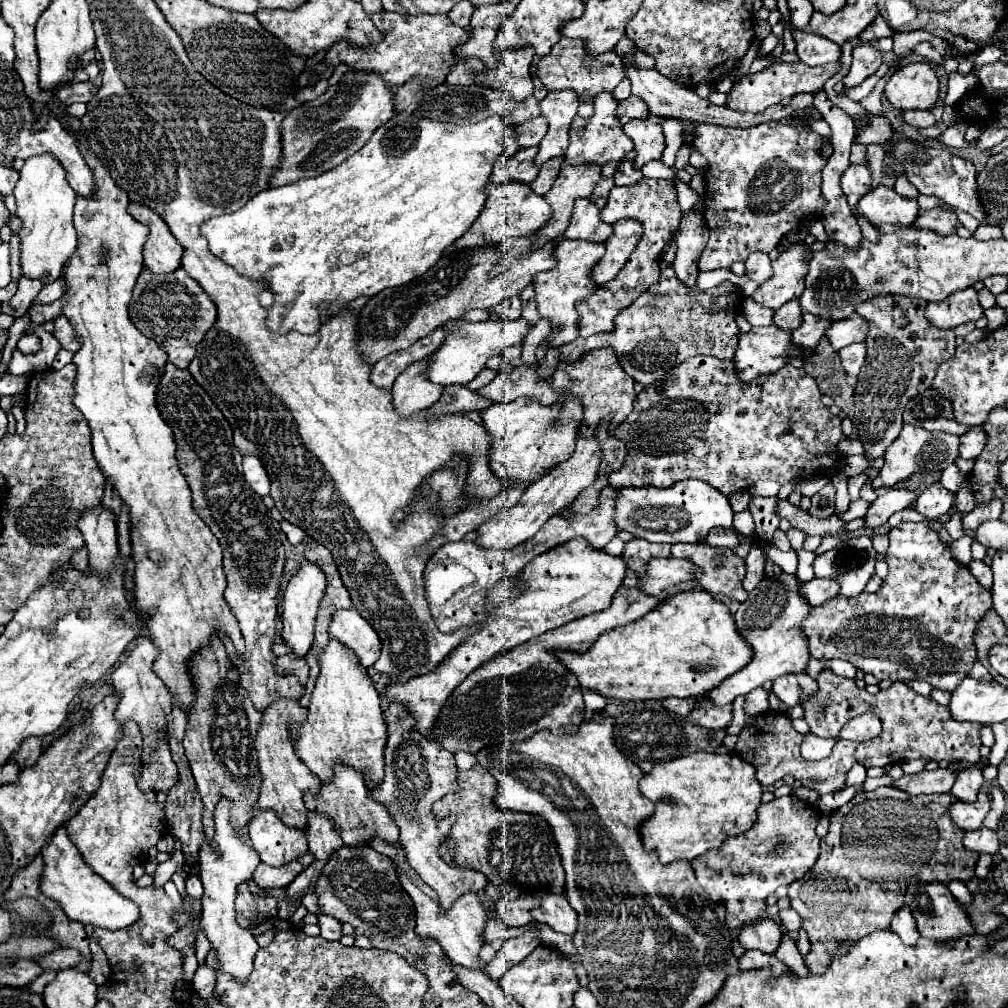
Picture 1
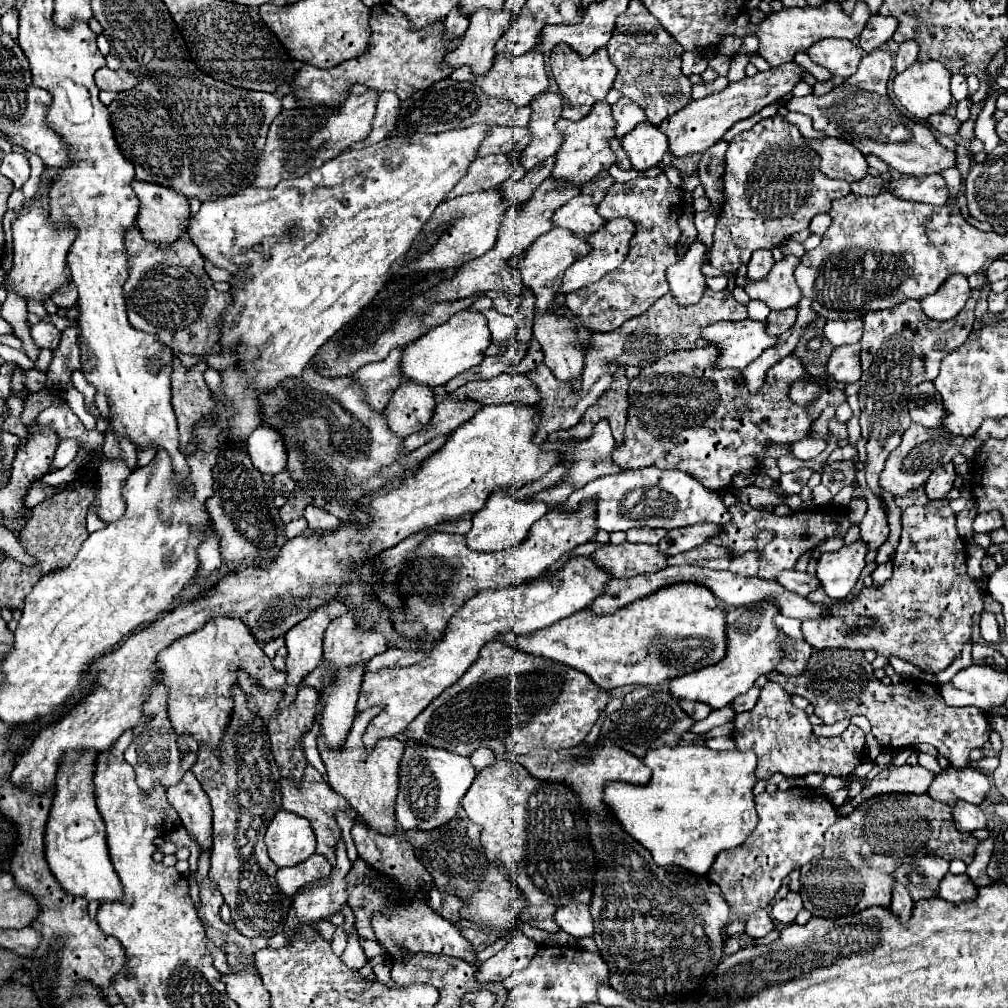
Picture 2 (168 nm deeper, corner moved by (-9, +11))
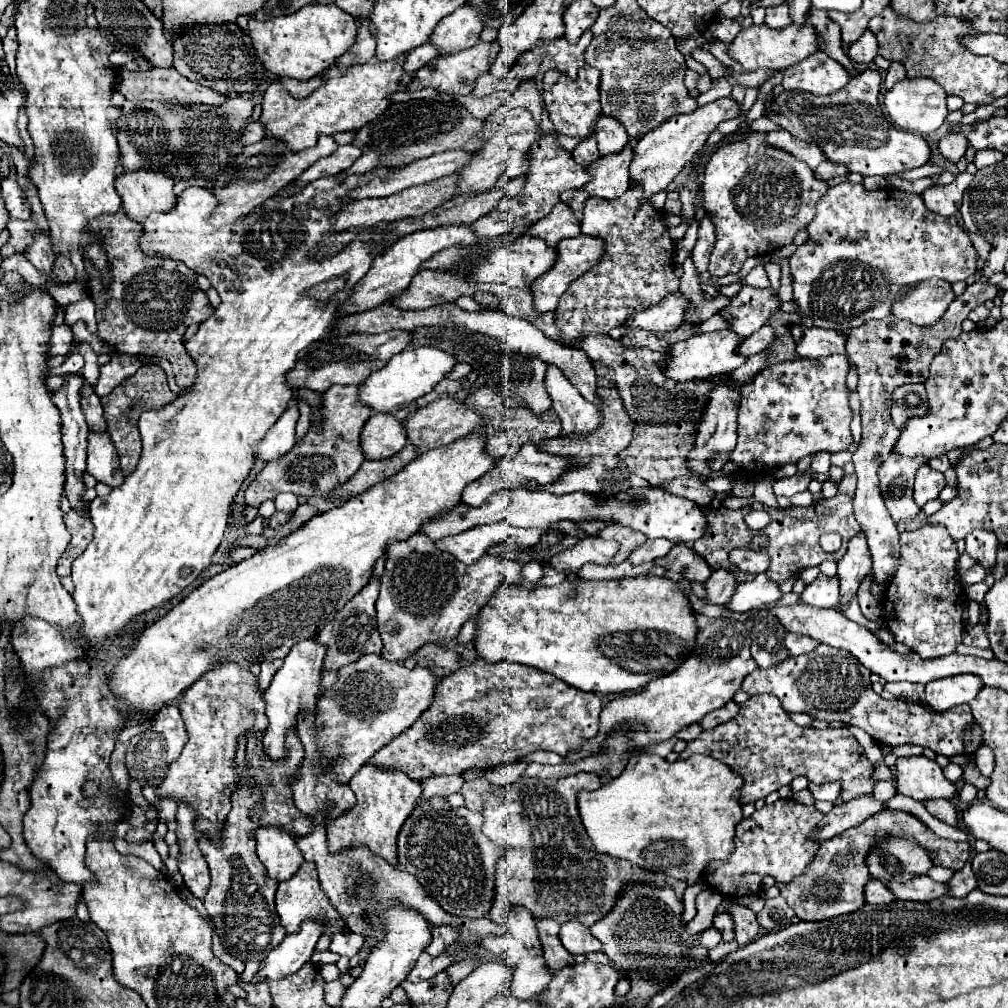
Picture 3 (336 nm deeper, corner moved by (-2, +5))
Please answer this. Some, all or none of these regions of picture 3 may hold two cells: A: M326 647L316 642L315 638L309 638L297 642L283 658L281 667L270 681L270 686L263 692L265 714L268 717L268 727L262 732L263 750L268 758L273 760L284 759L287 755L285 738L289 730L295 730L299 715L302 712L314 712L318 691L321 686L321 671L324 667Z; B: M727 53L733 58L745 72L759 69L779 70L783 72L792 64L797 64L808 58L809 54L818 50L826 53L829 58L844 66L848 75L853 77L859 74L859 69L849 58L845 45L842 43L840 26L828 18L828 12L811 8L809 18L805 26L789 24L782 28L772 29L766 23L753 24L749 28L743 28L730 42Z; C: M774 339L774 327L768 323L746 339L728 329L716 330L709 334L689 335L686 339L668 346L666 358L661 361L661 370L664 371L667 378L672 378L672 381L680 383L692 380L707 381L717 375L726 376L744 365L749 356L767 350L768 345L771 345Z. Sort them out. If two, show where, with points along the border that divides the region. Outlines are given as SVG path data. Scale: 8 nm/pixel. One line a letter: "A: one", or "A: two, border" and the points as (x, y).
A: one
B: two, border (807, 22), (815, 31), (819, 49)
C: two, border (743, 339), (739, 343), (737, 350), (747, 358)

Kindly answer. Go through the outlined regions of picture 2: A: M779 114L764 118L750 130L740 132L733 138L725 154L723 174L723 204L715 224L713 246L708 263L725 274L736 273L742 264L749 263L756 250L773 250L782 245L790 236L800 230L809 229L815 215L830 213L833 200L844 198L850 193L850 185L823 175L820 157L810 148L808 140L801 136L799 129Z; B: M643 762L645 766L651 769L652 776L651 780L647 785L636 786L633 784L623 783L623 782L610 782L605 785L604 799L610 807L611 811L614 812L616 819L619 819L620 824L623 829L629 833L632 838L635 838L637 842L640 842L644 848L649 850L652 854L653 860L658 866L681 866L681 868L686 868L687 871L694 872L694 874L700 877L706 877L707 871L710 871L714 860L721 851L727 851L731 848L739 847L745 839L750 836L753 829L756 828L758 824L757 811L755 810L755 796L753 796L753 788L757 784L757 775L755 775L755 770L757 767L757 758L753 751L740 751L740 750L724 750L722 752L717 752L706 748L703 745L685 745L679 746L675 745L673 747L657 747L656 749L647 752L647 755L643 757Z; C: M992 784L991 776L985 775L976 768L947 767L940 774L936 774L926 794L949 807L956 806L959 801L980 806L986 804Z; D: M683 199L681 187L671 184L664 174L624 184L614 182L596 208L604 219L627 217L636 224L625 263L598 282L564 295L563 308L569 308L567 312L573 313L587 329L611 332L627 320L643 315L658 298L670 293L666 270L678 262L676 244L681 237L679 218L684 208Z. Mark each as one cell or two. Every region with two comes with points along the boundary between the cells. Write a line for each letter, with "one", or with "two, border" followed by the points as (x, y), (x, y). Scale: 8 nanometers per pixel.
A: one
B: one
C: one
D: one

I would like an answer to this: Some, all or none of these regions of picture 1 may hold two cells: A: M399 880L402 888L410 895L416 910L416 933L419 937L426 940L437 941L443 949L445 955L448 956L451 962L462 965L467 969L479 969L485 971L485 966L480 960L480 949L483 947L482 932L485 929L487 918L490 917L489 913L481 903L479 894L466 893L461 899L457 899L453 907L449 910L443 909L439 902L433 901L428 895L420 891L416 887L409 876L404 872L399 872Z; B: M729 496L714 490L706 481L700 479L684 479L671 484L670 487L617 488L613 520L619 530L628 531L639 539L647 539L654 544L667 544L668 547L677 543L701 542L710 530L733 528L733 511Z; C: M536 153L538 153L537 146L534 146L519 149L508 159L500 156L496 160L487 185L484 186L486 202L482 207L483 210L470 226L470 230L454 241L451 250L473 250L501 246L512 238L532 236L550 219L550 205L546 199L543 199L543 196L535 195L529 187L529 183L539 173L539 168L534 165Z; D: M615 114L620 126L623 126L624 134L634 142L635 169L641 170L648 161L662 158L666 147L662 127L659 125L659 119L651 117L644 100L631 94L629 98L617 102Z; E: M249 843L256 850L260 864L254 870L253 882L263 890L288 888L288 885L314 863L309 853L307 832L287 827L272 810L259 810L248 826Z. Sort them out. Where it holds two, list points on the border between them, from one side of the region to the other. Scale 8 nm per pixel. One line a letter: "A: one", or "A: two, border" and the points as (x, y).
A: one
B: one
C: two, border (487, 183), (497, 184), (516, 181), (528, 185)
D: two, border (650, 117), (629, 120), (622, 125)
E: two, border (308, 853), (306, 852), (292, 862), (282, 866), (271, 866), (260, 862)

